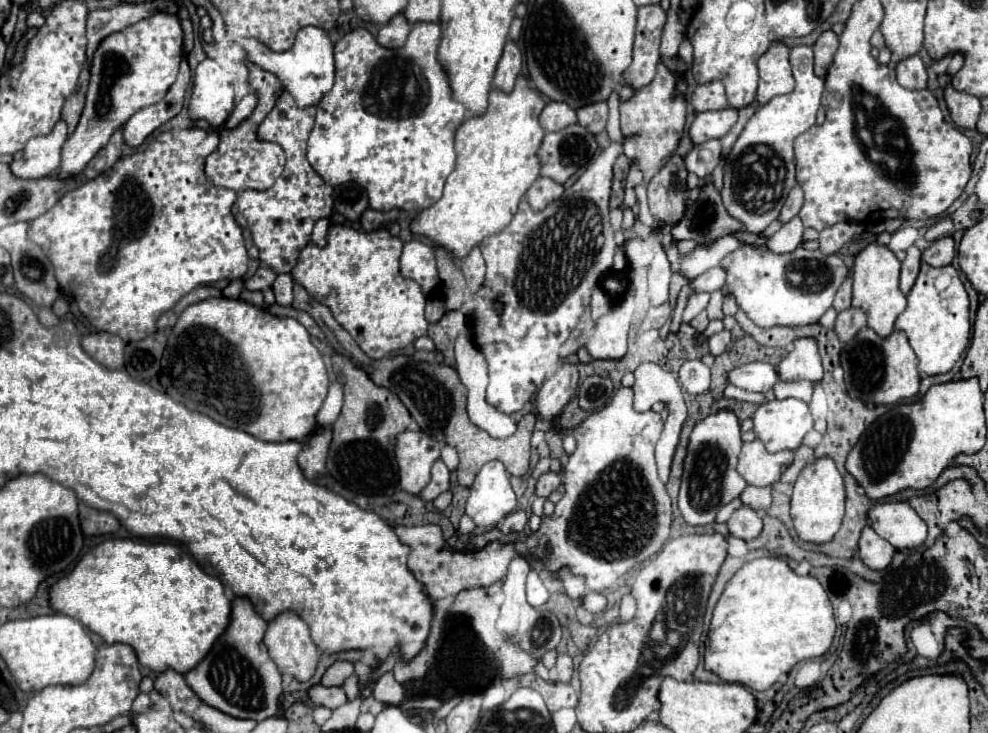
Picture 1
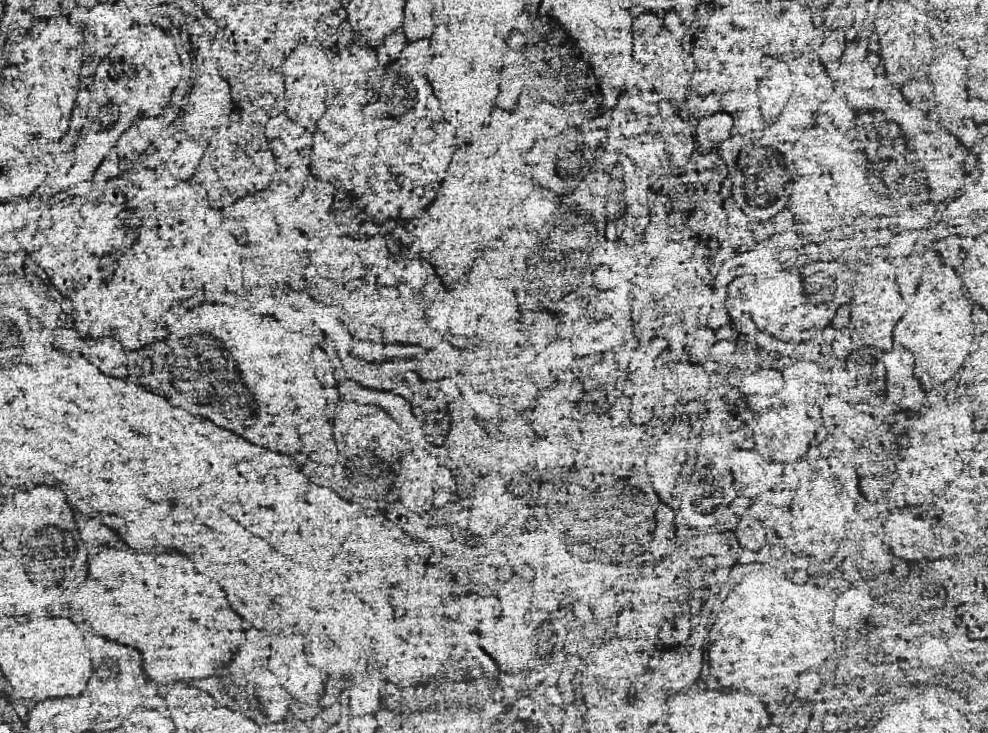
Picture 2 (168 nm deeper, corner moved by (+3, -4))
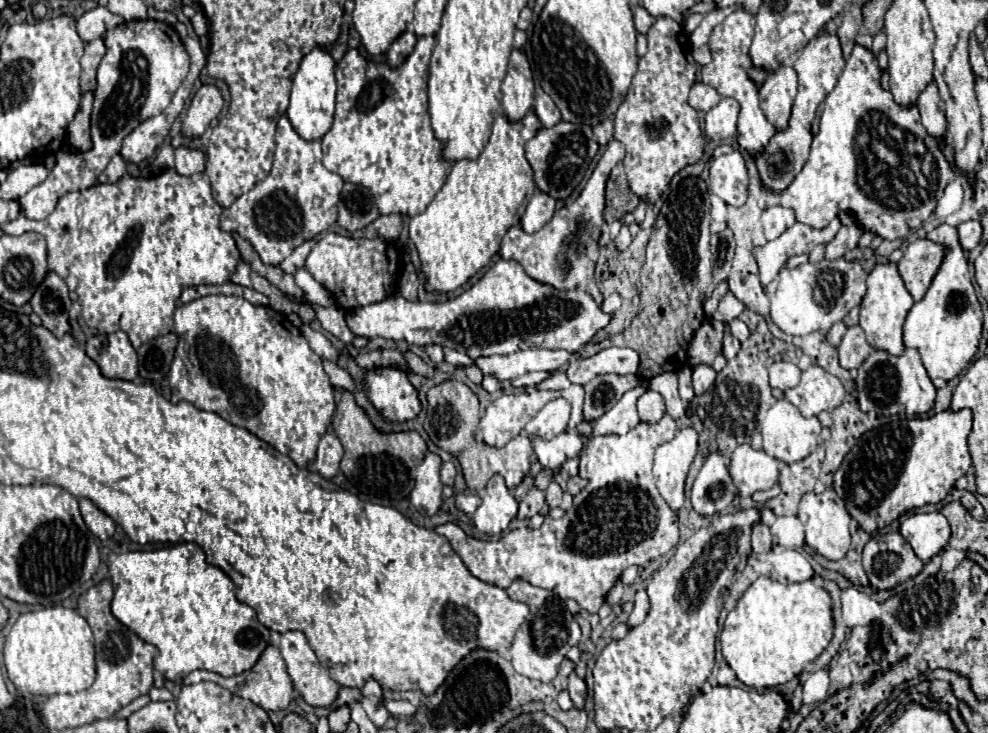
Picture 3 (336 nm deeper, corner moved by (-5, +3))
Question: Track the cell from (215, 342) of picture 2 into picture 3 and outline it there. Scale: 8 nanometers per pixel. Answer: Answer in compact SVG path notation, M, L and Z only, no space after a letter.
M204 296L180 304L174 314L178 346L168 372L172 402L186 400L200 410L216 412L234 426L246 428L260 440L290 456L298 468L306 468L316 456L316 448L336 410L334 388L324 372L322 360L310 350L302 332L288 316L270 306L254 306L236 296Z

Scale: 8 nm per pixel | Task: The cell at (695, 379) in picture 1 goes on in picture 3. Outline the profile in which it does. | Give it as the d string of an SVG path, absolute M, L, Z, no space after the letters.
M698 364L692 368L692 384L694 384L694 392L696 396L700 396L702 392L706 392L708 388L712 388L716 380L716 370L708 364Z

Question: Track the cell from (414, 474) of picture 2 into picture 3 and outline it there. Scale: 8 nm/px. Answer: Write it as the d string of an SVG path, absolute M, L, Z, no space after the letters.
M428 452L424 460L416 466L416 484L410 492L410 502L414 508L432 516L442 504L442 482L440 482L442 460L438 454Z

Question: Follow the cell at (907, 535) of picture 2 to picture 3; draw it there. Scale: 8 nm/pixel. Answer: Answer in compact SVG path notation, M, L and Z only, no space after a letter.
M940 512L908 514L900 522L900 534L920 560L930 560L946 548L950 540L950 526Z

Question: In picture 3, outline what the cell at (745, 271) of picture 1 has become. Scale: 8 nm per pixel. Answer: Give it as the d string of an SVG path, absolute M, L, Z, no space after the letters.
M836 258L836 260L820 260L816 264L806 262L796 268L784 266L780 270L778 288L770 300L770 318L782 332L786 332L790 336L806 336L810 332L828 332L828 328L834 322L842 320L856 304L860 304L864 294L866 294L866 272L862 270L862 266L858 262L848 262L844 258Z

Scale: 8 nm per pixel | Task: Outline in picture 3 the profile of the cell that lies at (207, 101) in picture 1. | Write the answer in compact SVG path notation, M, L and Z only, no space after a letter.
M202 84L192 98L188 114L182 122L182 132L192 138L202 136L208 124L220 114L222 106L222 92L214 84Z

